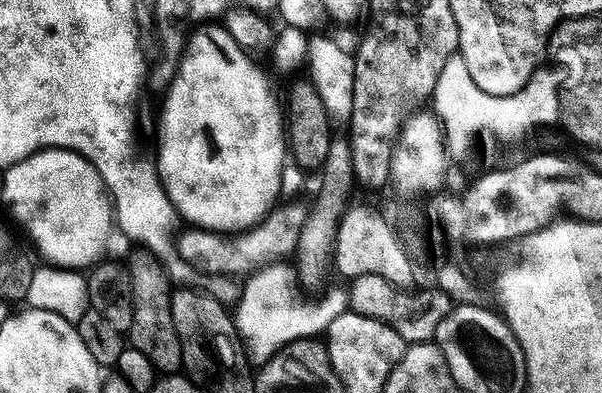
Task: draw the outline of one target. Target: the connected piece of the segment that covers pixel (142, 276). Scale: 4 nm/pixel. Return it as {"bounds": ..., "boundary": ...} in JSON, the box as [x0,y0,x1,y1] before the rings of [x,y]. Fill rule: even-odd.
{"bounds":[125,250,183,374],"boundary":[[[148,250],[135,252],[125,267],[129,274],[129,286],[133,298],[133,322],[129,333],[130,347],[141,350],[149,362],[153,362],[156,373],[175,374],[183,367],[181,342],[177,338],[177,330],[173,326],[171,313],[171,294],[173,283],[163,269],[164,261],[156,253]]]}

